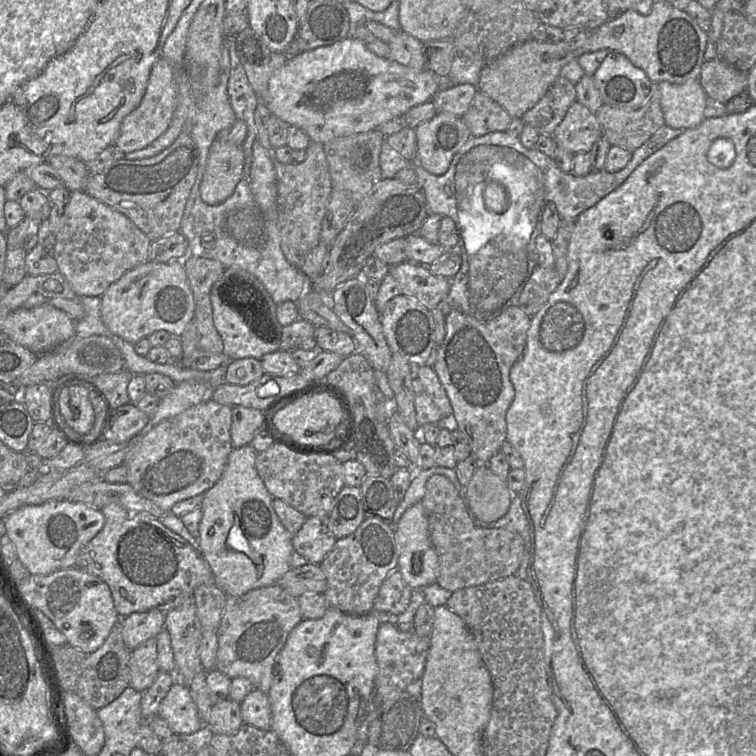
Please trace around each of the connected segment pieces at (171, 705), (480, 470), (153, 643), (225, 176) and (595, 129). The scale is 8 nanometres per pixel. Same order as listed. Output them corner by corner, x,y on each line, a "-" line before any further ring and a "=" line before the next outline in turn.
176,680
159,705
158,715
173,734
192,734
203,725
188,687
=
480,464
465,487
466,503
477,521
494,523
509,511
513,493
506,480
=
150,638
131,651
129,661
129,686
145,692
154,683
159,672
157,641
=
215,138
207,158
200,184
203,202
218,205
227,200
243,179
245,155
243,147
=
578,101
572,103
552,134
557,146
571,154
589,153
601,136
602,127
596,114

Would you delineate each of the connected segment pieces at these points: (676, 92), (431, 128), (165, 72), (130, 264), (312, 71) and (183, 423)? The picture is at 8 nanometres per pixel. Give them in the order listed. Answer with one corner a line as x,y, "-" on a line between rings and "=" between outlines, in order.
699,81
683,84
657,84
665,124
671,128
688,129
698,126
706,117
707,95
=
448,112
422,122
415,132
417,162
437,176
447,172
454,155
471,137
462,117
=
161,57
152,66
147,87
139,106
123,119
119,135
114,143
115,146
123,153
147,147
167,130
176,107
177,84
175,72
171,64
=
71,191
65,204
51,205
48,222
55,235
53,255
58,272
78,296
100,297
125,272
149,261
151,240
125,215
84,191
=
348,36
340,41
335,42
332,45
317,47
288,57
285,64
277,69
270,77
268,82
268,94
265,101
263,102
266,104
269,112
272,115
283,120
289,126
295,126
303,130
308,135
310,141
325,145
339,137
377,130
384,123
394,118
404,116
405,113
412,107
432,100
438,91
439,76
433,71
427,68
422,70
413,69
404,66
391,58
387,59
379,57
368,50
360,40
=
208,399
138,434
139,442
122,464
127,468
127,483
164,512
179,501
203,495
220,479
233,449
231,409

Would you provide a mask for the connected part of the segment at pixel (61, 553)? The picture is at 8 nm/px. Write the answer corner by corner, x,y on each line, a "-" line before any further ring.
53,499
39,505
25,505
3,518
6,536
12,542
17,558
33,575
48,575
75,566
81,548
104,526
100,509
82,502

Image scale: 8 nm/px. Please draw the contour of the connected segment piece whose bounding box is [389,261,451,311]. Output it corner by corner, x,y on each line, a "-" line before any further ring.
406,261
391,266
389,273
398,282
401,294
417,300
429,311
440,307
450,291
451,280
432,274
425,265

